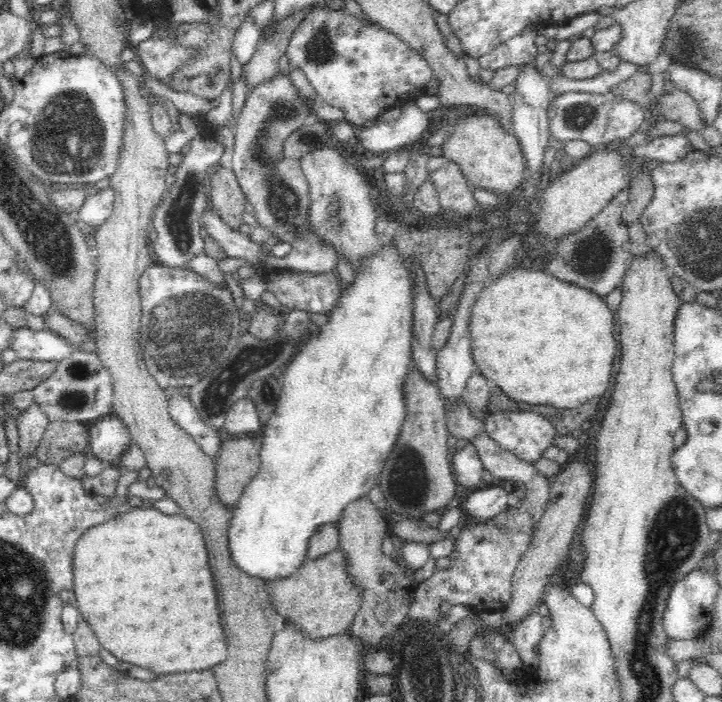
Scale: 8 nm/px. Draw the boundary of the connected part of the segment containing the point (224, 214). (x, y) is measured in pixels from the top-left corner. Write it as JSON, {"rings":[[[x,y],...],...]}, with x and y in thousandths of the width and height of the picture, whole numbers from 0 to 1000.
{"rings":[[[302,236],[291,254],[291,293],[307,309],[307,315],[319,326],[330,326],[335,315],[335,303],[342,299],[341,278],[335,275],[323,241]]]}

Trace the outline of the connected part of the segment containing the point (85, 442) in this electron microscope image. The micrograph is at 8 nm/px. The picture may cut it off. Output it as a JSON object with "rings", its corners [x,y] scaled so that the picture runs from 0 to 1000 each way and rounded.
{"rings":[[[68,601],[48,648],[54,661],[82,664],[89,652],[108,644],[116,645],[123,635],[123,604],[102,601]]]}

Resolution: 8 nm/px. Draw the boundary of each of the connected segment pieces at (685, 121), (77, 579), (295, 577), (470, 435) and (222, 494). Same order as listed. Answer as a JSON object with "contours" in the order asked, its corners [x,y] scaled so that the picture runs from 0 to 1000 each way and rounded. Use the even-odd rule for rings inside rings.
{"contours":[[[[934,128],[932,132],[917,132],[911,137],[911,145],[906,145],[906,151],[909,148],[920,171],[939,174],[956,187],[976,185],[978,175],[972,170],[970,155],[952,131]]],[[[179,722],[161,736],[150,738],[147,744],[125,751],[104,775],[104,791],[100,795],[101,838],[108,856],[111,875],[130,897],[130,905],[150,929],[163,940],[188,946],[194,952],[205,952],[219,962],[237,962],[248,957],[277,957],[310,943],[314,936],[314,912],[312,910],[307,889],[305,889],[305,869],[299,855],[299,838],[294,826],[292,805],[288,806],[288,785],[280,755],[271,742],[252,738],[252,732],[230,734],[213,722]]],[[[475,783],[457,785],[438,798],[424,796],[398,822],[371,828],[374,863],[385,869],[422,909],[446,912],[479,900],[499,866],[499,842],[483,825]]],[[[641,568],[616,578],[616,591],[622,620],[630,621],[633,627],[643,624],[655,632],[657,623],[672,613],[669,600],[654,591],[654,584]]],[[[357,618],[324,627],[313,621],[306,632],[298,655],[298,697],[310,721],[323,724],[359,671],[361,632]]]]}

